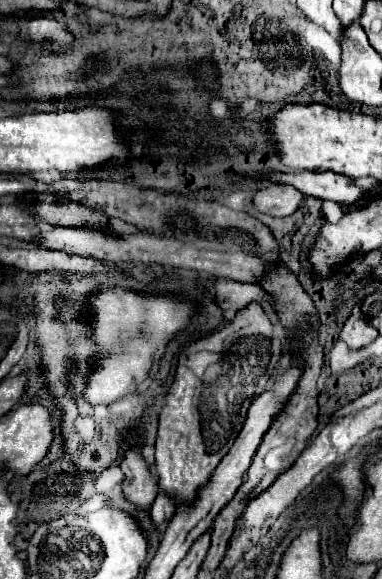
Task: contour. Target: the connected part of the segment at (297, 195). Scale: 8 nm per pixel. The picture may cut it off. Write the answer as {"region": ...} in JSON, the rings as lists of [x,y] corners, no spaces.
{"region":[[[267,186],[259,188],[253,196],[253,206],[261,214],[285,218],[301,204],[301,192],[291,186]]]}

